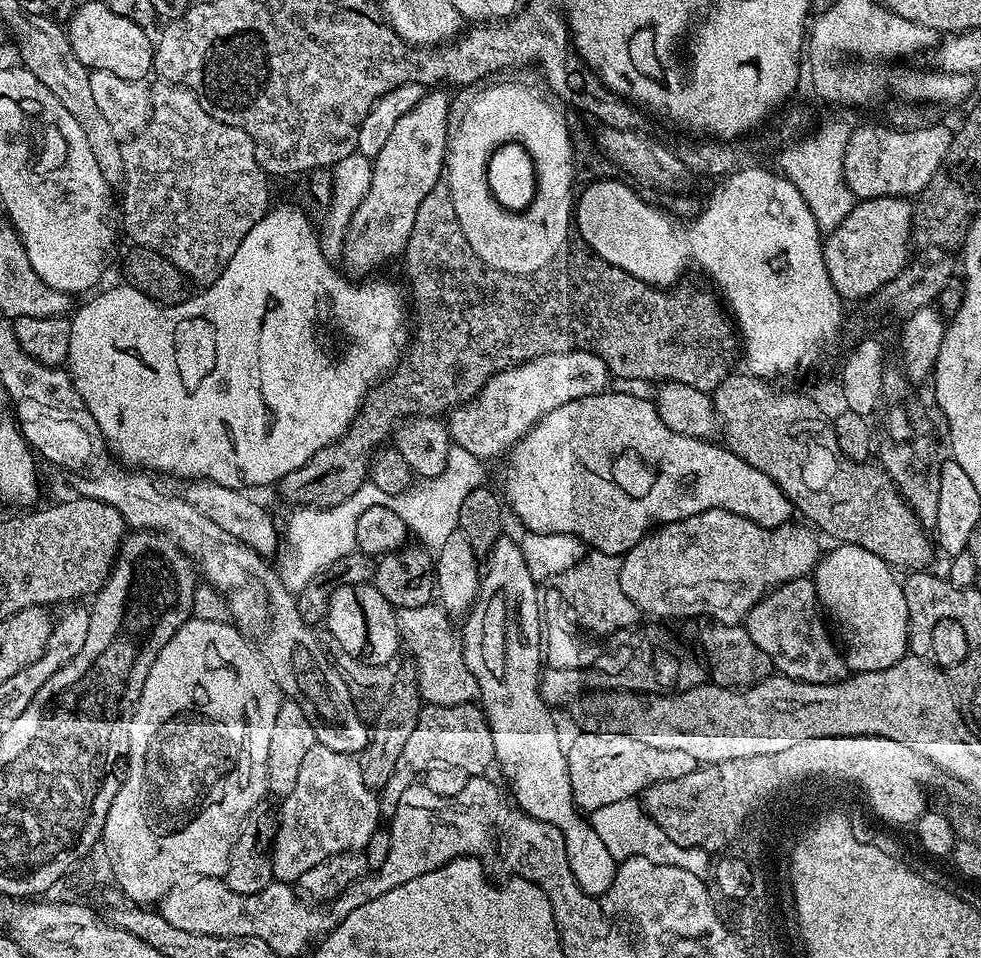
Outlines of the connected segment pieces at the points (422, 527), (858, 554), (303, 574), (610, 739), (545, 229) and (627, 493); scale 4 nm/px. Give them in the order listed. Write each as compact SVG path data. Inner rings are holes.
M453 444L446 458L446 468L429 480L420 478L411 485L412 520L410 516L410 532L413 537L424 543L425 553L437 554L445 547L450 534L459 529L462 498L470 494L470 490L481 487L484 480L485 461L479 456L470 454L470 450L462 450L462 446Z
M837 543L835 547L833 552L825 551L820 556L814 569L816 598L838 637L849 669L853 673L886 670L910 652L903 583L892 565L882 562L878 554L853 544Z
M365 482L361 488L354 490L350 498L343 500L333 508L305 508L297 507L296 512L288 520L288 544L292 547L293 556L284 564L282 581L284 587L293 594L299 594L314 578L314 574L322 574L324 568L329 568L338 558L350 554L356 546L356 531L358 518L370 510L370 506L385 503L386 497L378 486Z
M581 731L579 735L566 744L568 773L572 801L577 809L584 811L585 808L585 813L588 814L602 806L609 806L610 803L639 797L650 786L683 778L698 768L698 761L691 754L686 754L686 750L658 750L658 746L646 746L644 742L638 742L636 738L630 738L626 734Z
M496 84L493 88L488 88L485 92L477 91L470 106L466 109L464 116L459 117L455 125L456 144L452 144L452 196L456 196L456 212L460 212L460 220L464 220L464 232L468 232L468 240L472 240L472 248L476 252L484 252L485 260L490 264L496 264L496 267L505 268L507 272L527 271L529 268L540 267L556 248L560 248L560 240L564 240L564 227L570 223L574 216L574 192L572 196L572 140L568 137L568 128L564 125L564 120L543 100L540 96L535 96L528 88L523 88L520 84ZM502 146L522 146L533 160L533 170L536 172L536 193L533 200L529 202L526 208L520 211L509 211L500 204L495 194L491 192L490 177L491 171L488 163L495 151Z
M605 390L598 396L578 398L574 402L566 402L562 406L550 410L550 414L543 416L542 419L510 449L512 469L509 470L508 477L504 480L504 492L502 491L502 496L510 512L510 507L512 507L513 514L525 524L523 527L527 529L527 531L537 532L543 536L546 534L577 536L578 539L580 539L580 543L589 549L604 552L608 556L615 557L628 553L650 530L659 525L690 518L691 515L702 514L703 511L714 510L715 508L732 511L734 514L741 515L742 518L748 519L750 522L760 524L763 528L776 529L780 525L789 523L789 521L793 519L794 509L792 503L788 501L786 494L770 477L766 474L762 474L762 470L754 470L754 466L742 462L742 458L738 458L727 446L712 443L716 442L690 438L682 434L674 434L674 430L670 430L670 426L666 426L666 422L662 422L662 418L658 414L656 405L652 400L634 398L630 394L622 394L615 390Z

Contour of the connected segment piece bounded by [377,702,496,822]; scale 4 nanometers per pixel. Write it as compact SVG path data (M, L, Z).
M471 702L462 705L432 705L425 703L415 720L413 733L409 735L408 741L402 746L401 756L397 759L397 765L394 766L393 773L386 780L386 785L380 788L377 793L381 821L390 822L396 816L399 799L430 768L445 765L449 768L461 768L471 778L485 775L489 771L487 768L493 767L495 764L494 734L490 734L488 719L484 716L484 709L480 707L479 703Z

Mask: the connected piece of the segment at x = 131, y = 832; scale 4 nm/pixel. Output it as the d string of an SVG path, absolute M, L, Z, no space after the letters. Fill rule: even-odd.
M195 618L188 619L183 626L174 634L174 638L170 638L170 642L166 642L166 646L162 646L162 650L158 654L158 658L154 658L154 666L150 666L150 674L146 674L146 686L142 686L142 694L136 703L136 709L132 711L132 720L128 724L128 750L126 753L126 761L128 760L128 773L123 773L120 789L114 794L114 802L110 806L110 810L106 814L106 822L100 836L108 836L108 856L112 856L112 864L116 864L116 876L120 876L119 882L115 885L119 891L124 891L129 896L131 903L136 906L152 906L161 900L175 884L182 884L189 878L197 876L214 876L223 877L224 872L228 868L228 863L232 857L232 848L236 845L236 839L240 833L240 827L244 824L244 820L250 814L250 810L261 807L262 801L268 796L268 787L266 786L266 758L270 758L270 733L274 726L274 718L278 715L278 706L282 699L282 693L277 688L274 678L268 672L268 665L260 659L260 653L248 641L244 635L231 623L222 621L202 621Z

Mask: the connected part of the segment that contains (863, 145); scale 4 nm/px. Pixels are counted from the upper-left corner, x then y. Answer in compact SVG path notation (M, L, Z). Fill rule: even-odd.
M931 123L919 128L885 124L857 127L846 146L844 177L850 190L860 200L883 196L915 198L935 172L942 168L942 162L949 159L947 150L954 133L951 127L948 129L944 124Z

